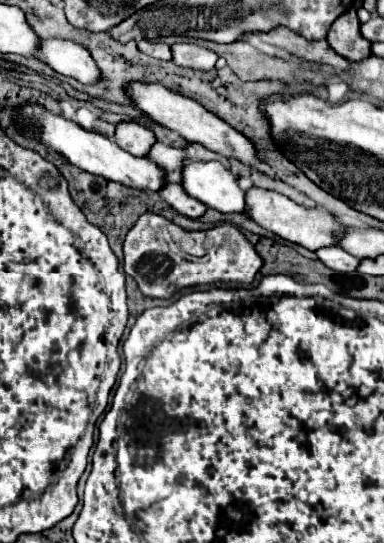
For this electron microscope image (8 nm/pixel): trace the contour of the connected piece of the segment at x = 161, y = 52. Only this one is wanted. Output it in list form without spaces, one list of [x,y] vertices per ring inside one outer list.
[[[140,41],[138,49],[150,57],[162,59],[162,61],[170,61],[172,59],[172,49],[166,43],[150,43],[150,41]]]

